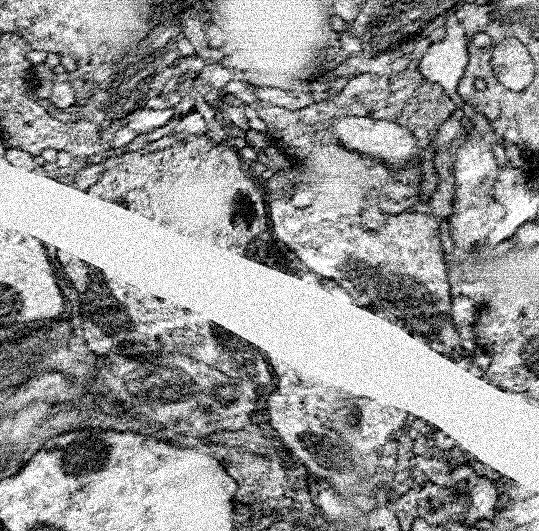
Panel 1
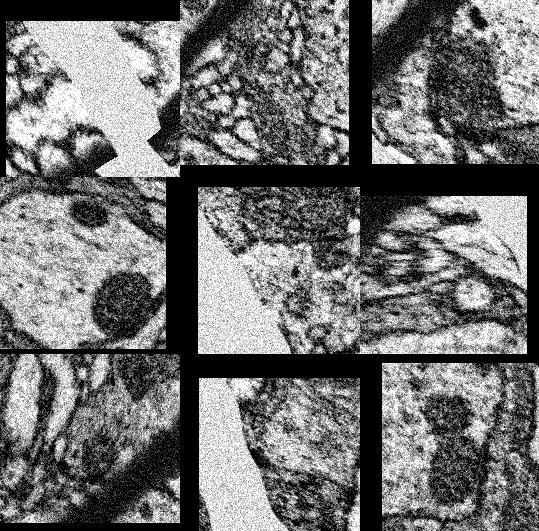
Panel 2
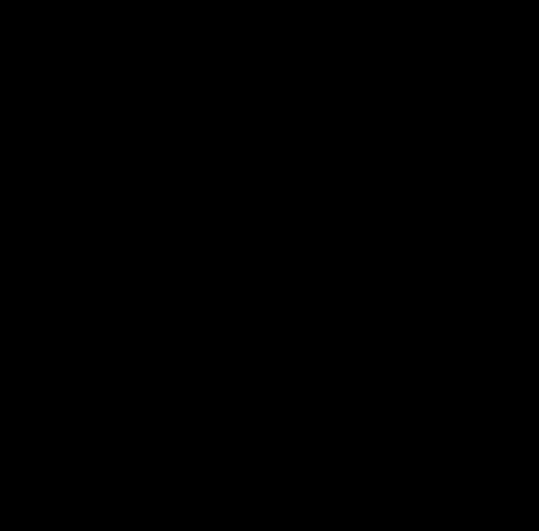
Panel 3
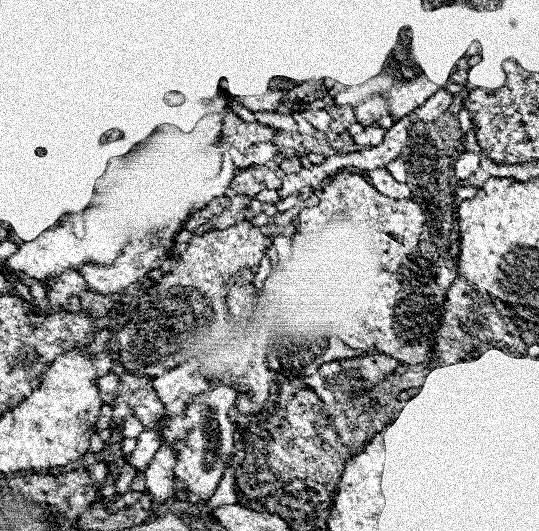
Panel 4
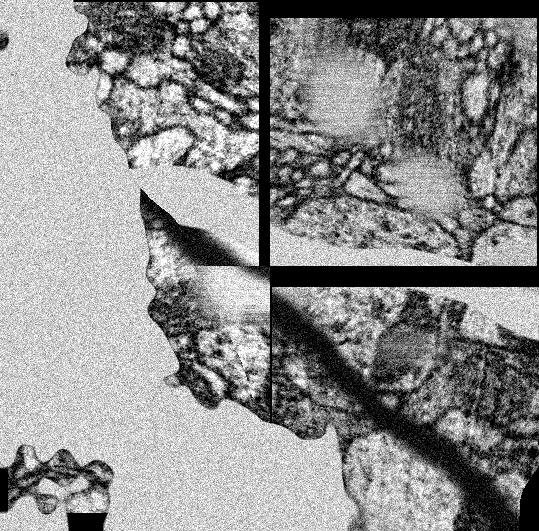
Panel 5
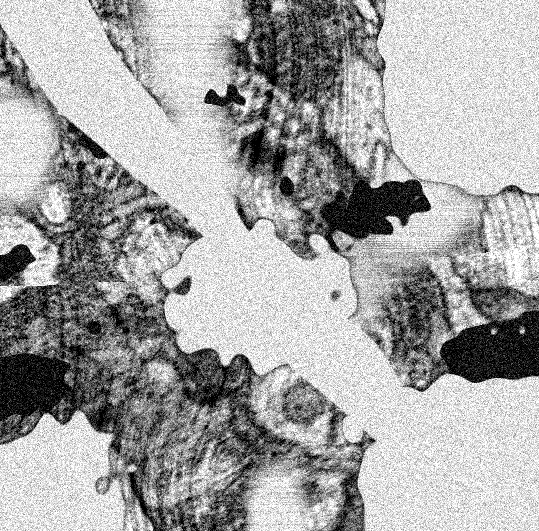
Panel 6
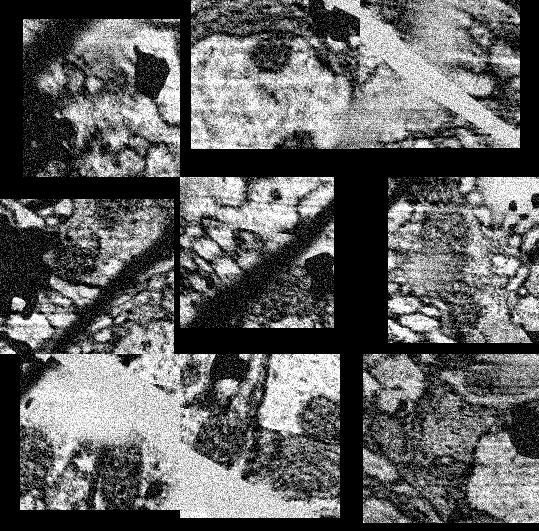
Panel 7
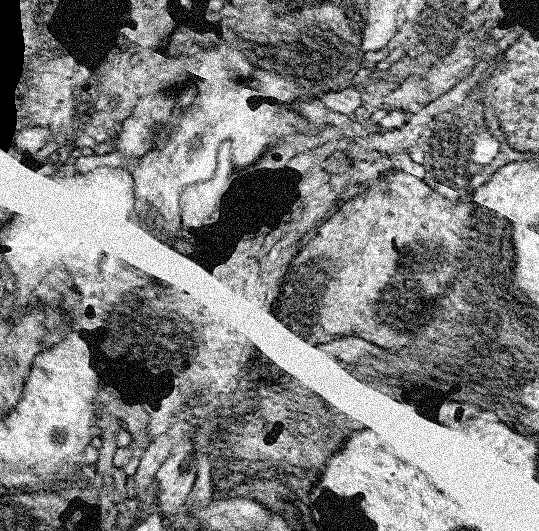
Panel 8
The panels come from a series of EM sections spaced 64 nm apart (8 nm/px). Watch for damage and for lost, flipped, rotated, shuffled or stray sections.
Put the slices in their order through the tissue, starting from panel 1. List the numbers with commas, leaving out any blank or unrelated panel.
1, 5, 7, 2, 4, 8, 6

